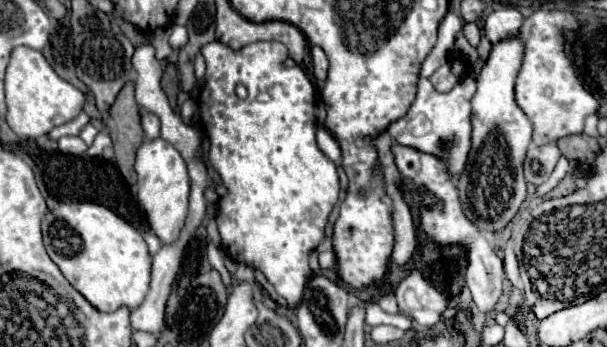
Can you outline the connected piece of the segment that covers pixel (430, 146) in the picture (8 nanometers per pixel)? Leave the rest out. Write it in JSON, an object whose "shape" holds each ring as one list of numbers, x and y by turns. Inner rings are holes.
{"shape":[[420,78,414,104,410,106,410,110,406,112,404,118,400,118,400,120,392,122,392,126,388,126,388,134,394,138,396,144,410,146,418,152,432,154,438,160,442,160,446,164,454,184,456,184,458,176,466,168,468,152,472,148,472,142,470,142,470,132,472,132,470,100,472,100,474,92,476,92,476,80,474,78,462,78,446,94,436,92,428,78]]}

